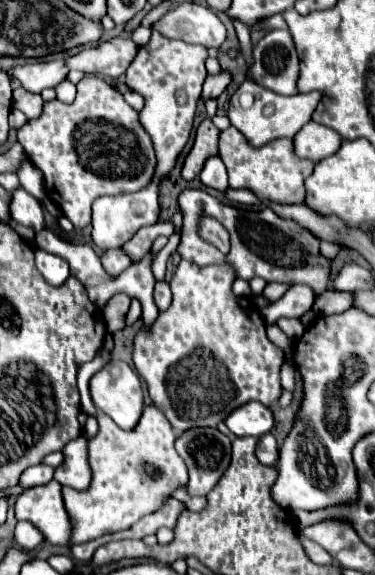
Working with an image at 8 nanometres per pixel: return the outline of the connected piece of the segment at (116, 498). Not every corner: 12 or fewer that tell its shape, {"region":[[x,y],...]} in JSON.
{"region":[[154,404],[98,412],[92,484],[62,488],[72,546],[128,530],[188,482]]}

